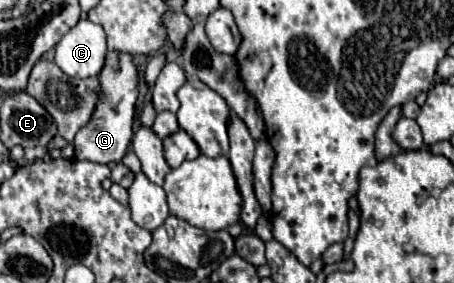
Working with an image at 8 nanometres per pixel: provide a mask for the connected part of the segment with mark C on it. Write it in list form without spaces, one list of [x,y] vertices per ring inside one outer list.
[[[82,18],[56,44],[56,64],[72,78],[96,76],[106,58],[106,34],[102,26]]]

